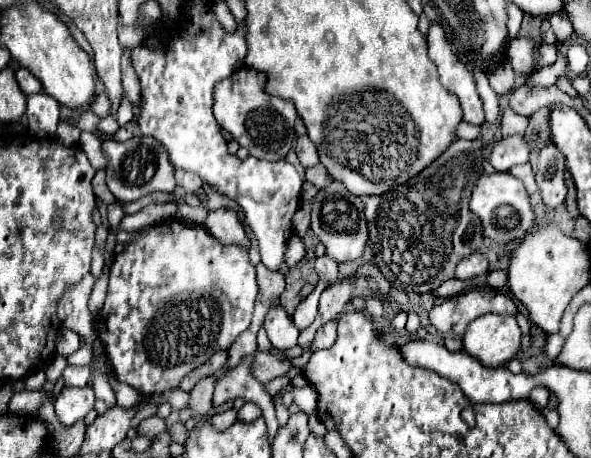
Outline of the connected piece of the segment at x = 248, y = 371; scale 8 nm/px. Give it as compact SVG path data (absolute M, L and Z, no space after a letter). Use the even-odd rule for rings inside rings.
M246 355L236 367L232 367L222 379L218 379L214 389L214 407L220 407L222 403L234 401L238 397L256 403L262 409L262 417L266 419L268 425L268 437L272 441L272 435L276 435L278 429L274 403L266 387L258 383L256 377L252 375L252 367L254 367L254 355Z

